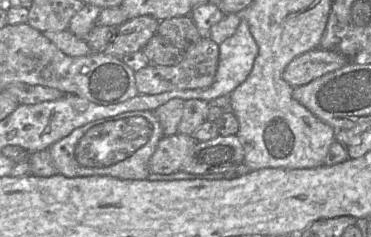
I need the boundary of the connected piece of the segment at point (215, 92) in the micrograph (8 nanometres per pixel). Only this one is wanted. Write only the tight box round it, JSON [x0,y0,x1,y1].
[181,18,258,102]

